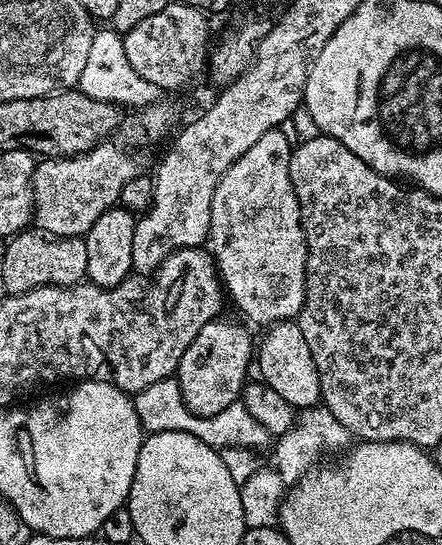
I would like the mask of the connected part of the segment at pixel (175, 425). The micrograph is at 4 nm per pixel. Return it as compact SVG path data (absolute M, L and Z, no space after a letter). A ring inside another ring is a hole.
M172 376L136 392L133 397L133 404L136 415L140 419L142 430L150 434L167 430L183 431L192 434L208 446L216 449L231 447L261 451L261 448L265 446L268 448L271 443L271 437L267 431L251 417L239 401L227 406L214 417L203 418L191 413L183 401L182 391L179 389L176 378Z

